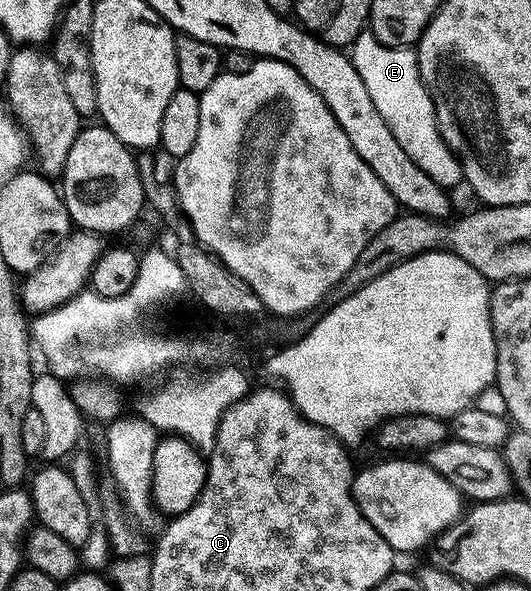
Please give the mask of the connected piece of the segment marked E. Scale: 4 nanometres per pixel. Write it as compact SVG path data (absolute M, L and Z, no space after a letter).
M365 29L350 48L352 64L358 69L358 77L366 85L370 98L374 100L374 109L382 113L382 121L390 125L394 141L406 149L406 157L422 169L439 187L453 189L461 186L464 170L459 159L440 136L434 113L434 101L426 89L418 69L418 57L412 47L391 47L382 45L371 30Z

